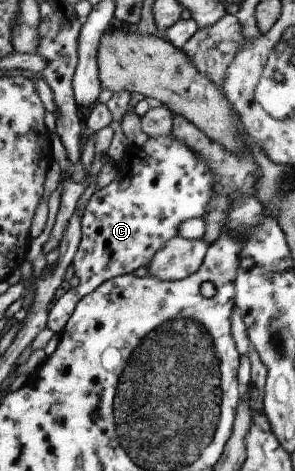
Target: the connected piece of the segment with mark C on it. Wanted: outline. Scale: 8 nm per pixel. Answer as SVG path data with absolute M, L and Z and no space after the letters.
M174 135L150 138L144 146L131 144L125 159L117 164L117 177L107 187L94 193L83 216L83 241L72 265L80 284L75 289L68 289L61 299L55 301L50 311L48 327L59 335L63 333L85 296L97 291L101 285L113 278L133 274L141 267L148 267L159 251L181 233L185 221L191 218L206 219L210 215L210 205L213 204L214 197L218 196L218 181L214 171L202 156Z

